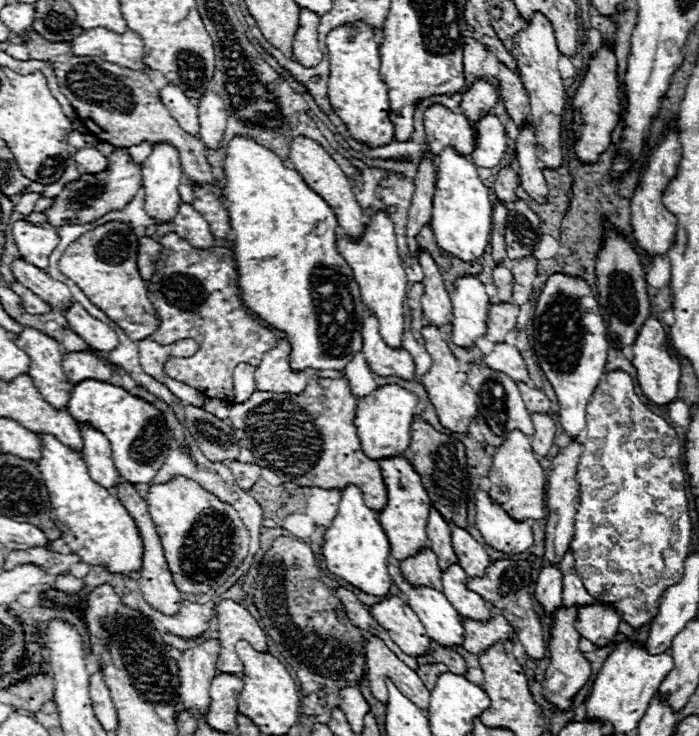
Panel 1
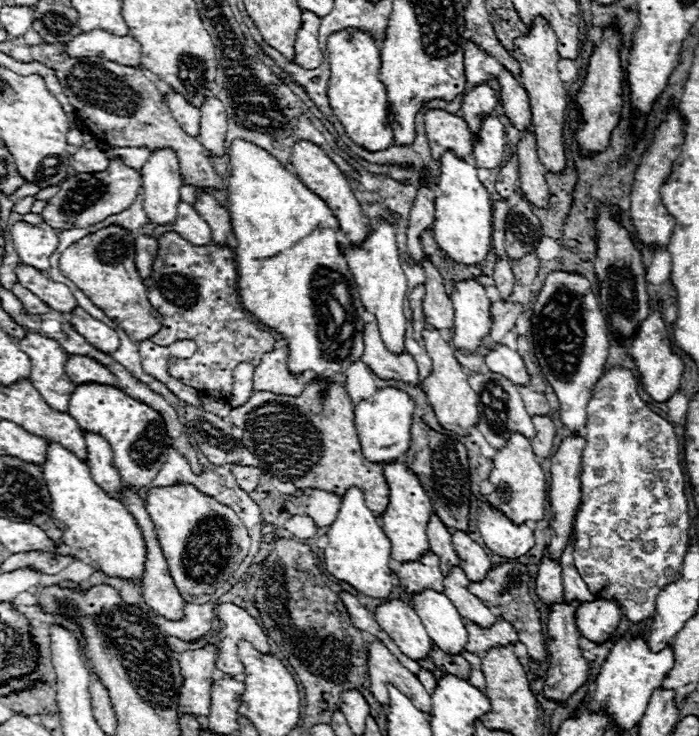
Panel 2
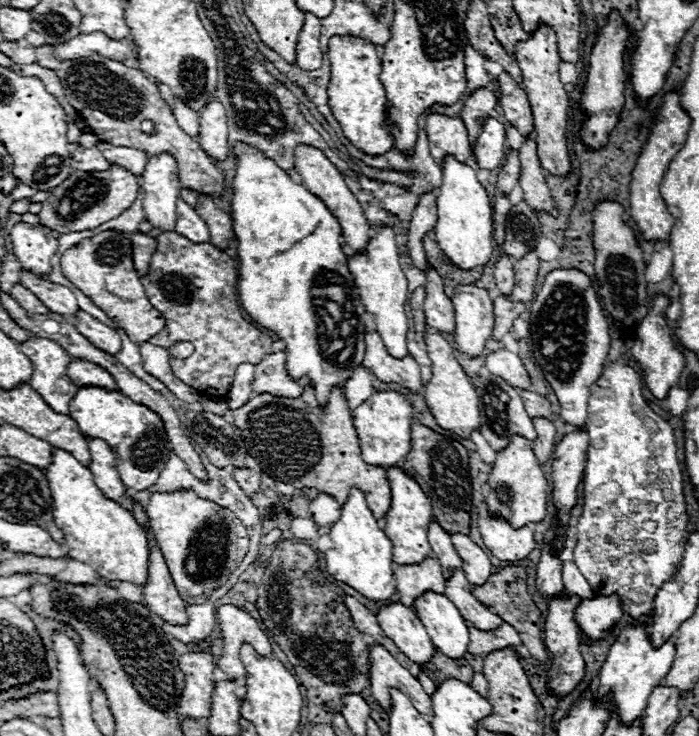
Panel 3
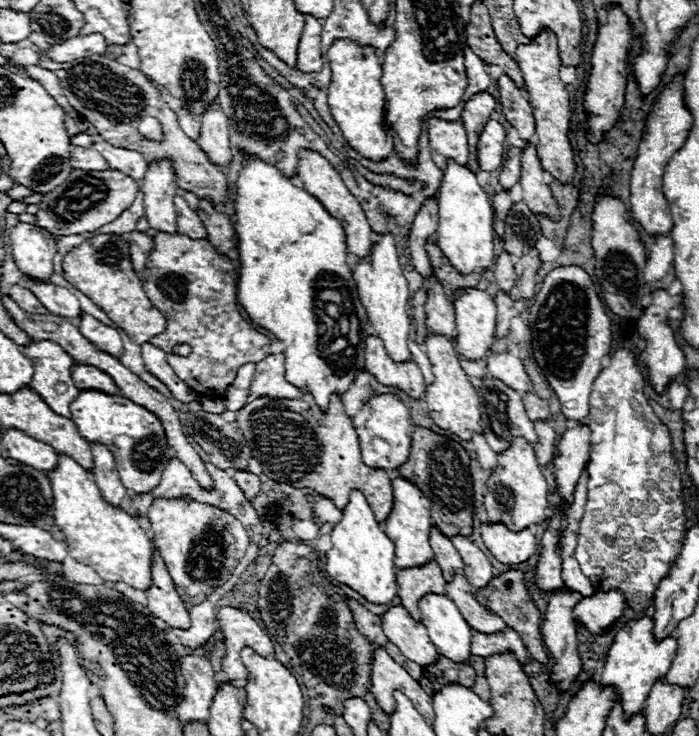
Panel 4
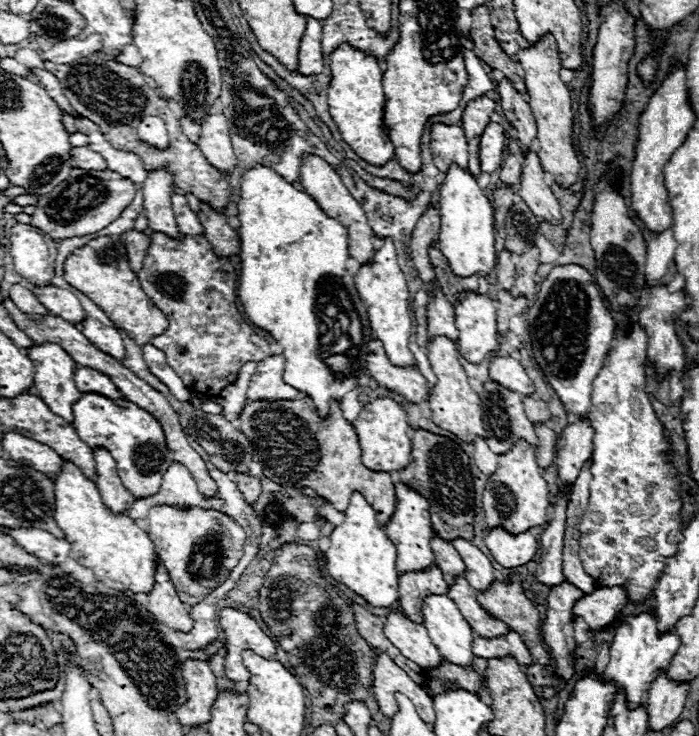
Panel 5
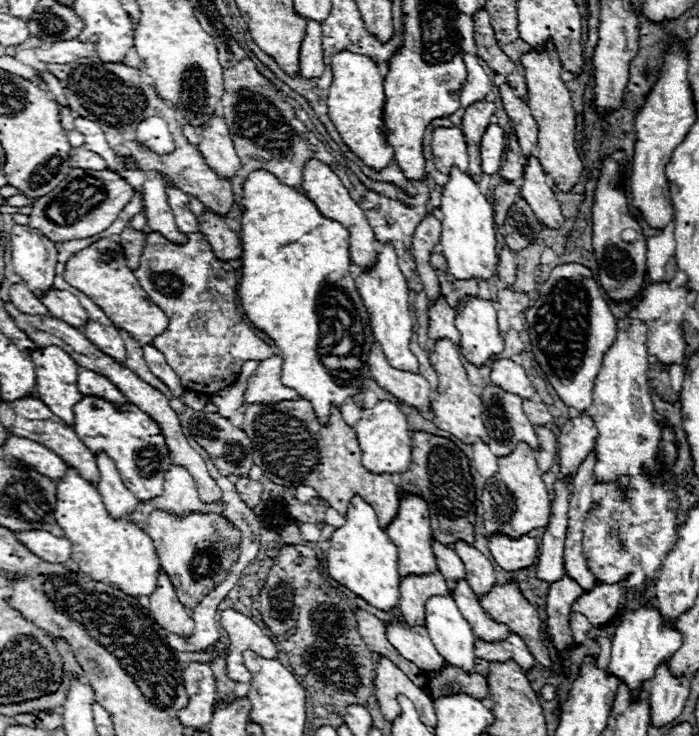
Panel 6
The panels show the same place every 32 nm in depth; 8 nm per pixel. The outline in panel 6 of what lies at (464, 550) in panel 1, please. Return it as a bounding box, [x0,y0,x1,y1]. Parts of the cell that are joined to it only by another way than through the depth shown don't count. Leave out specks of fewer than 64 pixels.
[454,542,496,596]

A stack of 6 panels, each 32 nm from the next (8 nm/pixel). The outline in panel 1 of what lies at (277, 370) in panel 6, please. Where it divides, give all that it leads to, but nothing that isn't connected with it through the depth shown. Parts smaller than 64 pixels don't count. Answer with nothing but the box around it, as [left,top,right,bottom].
[254,340,308,394]

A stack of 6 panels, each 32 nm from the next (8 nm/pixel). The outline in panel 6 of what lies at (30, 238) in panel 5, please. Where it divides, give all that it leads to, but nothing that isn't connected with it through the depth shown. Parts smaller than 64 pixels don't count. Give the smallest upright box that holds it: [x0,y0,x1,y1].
[10,224,56,298]

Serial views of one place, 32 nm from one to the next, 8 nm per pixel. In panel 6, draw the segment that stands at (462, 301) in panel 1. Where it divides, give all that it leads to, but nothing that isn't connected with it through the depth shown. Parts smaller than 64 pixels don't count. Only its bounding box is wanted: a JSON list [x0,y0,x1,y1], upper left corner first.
[456,298,504,366]

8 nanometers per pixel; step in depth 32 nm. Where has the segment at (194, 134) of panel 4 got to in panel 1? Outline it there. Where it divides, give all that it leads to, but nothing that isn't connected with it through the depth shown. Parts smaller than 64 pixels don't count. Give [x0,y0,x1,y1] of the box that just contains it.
[160,84,200,136]

